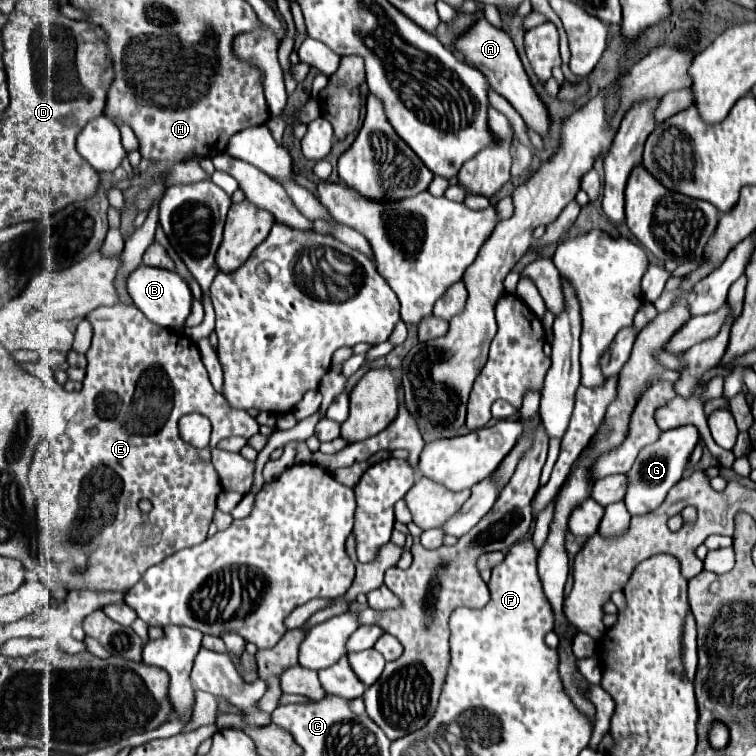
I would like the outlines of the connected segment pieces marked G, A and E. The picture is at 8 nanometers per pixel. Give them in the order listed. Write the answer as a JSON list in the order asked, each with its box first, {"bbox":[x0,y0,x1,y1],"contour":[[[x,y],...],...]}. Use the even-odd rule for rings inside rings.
[{"bbox":[624,425,698,515],"contour":[[[684,425],[678,429],[664,431],[656,443],[640,451],[636,463],[628,471],[628,493],[624,503],[630,515],[648,515],[648,511],[654,511],[656,507],[660,507],[660,503],[664,503],[672,485],[682,479],[684,467],[696,441],[698,441],[698,429],[694,425]]]},{"bbox":[456,19,552,137],"contour":[[[480,19],[478,23],[474,23],[470,27],[470,31],[466,35],[462,35],[456,41],[456,49],[466,57],[468,63],[472,63],[478,71],[482,71],[486,75],[490,87],[510,101],[510,105],[522,115],[522,119],[526,121],[526,125],[532,131],[536,131],[538,135],[544,135],[544,137],[550,133],[550,125],[552,125],[550,111],[548,111],[546,103],[540,99],[540,95],[536,93],[528,73],[522,67],[518,51],[506,31],[490,25],[486,19]]]},{"bbox":[28,303,258,591],"contour":[[[118,303],[118,305],[112,305],[112,307],[98,307],[96,311],[90,311],[86,315],[86,321],[90,321],[92,325],[92,345],[86,353],[86,359],[88,359],[88,367],[86,367],[86,379],[82,383],[82,389],[78,393],[66,393],[66,419],[68,419],[68,425],[66,425],[66,431],[62,435],[46,435],[42,445],[38,445],[36,453],[34,453],[34,459],[32,459],[32,465],[30,465],[30,473],[28,473],[28,481],[30,481],[30,487],[32,491],[36,493],[38,501],[40,501],[40,528],[42,527],[42,537],[46,541],[46,535],[52,537],[52,547],[48,551],[42,551],[44,557],[50,557],[50,559],[58,559],[60,563],[60,581],[66,589],[94,589],[94,591],[116,591],[116,589],[128,589],[132,587],[136,581],[142,579],[144,571],[152,565],[158,565],[160,561],[164,561],[166,557],[170,557],[172,553],[180,551],[180,549],[186,549],[186,547],[194,547],[198,543],[202,543],[206,537],[208,537],[208,527],[210,527],[210,521],[212,521],[212,515],[214,515],[214,509],[216,509],[216,497],[218,493],[222,491],[220,487],[220,479],[218,479],[218,473],[214,471],[212,463],[210,463],[210,451],[212,447],[216,447],[216,443],[224,437],[230,437],[230,435],[242,435],[242,437],[252,437],[254,433],[258,433],[258,423],[254,417],[250,417],[246,411],[236,411],[232,407],[228,407],[228,401],[224,399],[224,395],[216,393],[210,379],[208,379],[208,371],[200,359],[200,351],[196,347],[196,343],[186,337],[184,333],[178,333],[178,331],[172,331],[172,329],[164,329],[152,321],[148,321],[134,305],[124,305],[124,303]],[[150,371],[160,371],[166,381],[158,381],[156,387],[144,387],[144,391],[136,391],[138,389],[138,383],[140,379],[146,377],[146,373]],[[186,413],[202,413],[210,419],[212,423],[212,437],[210,437],[210,445],[206,449],[198,449],[198,447],[192,447],[190,443],[186,443],[180,433],[178,433],[178,419]],[[140,499],[150,499],[154,509],[150,513],[142,513],[138,509],[138,501]]]}]

